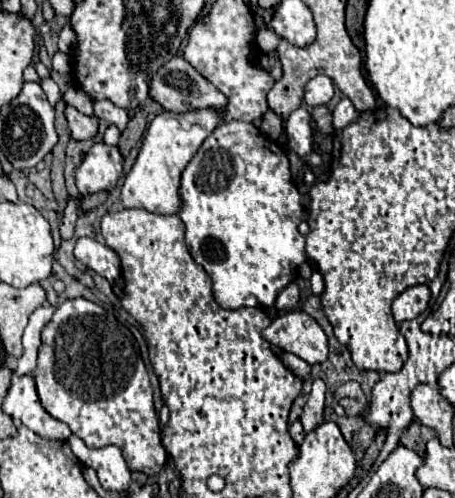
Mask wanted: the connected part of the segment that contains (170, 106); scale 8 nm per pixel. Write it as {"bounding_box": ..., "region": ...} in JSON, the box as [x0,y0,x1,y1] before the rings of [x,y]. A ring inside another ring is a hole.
{"bounding_box":[150,56,226,114],"region":[[[174,56],[170,58],[158,72],[156,76],[150,80],[150,98],[160,104],[164,110],[182,114],[188,110],[196,110],[196,108],[224,108],[226,106],[226,98],[224,94],[220,94],[208,80],[204,80],[182,56]]]}

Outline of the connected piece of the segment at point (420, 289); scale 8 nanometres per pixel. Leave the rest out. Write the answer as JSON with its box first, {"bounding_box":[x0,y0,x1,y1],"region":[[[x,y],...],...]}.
{"bounding_box":[392,284,430,324],"region":[[[426,284],[424,286],[412,286],[412,288],[408,288],[392,304],[394,320],[400,324],[404,320],[416,318],[420,312],[424,312],[424,308],[428,306],[428,300],[430,300],[430,290],[428,290]]]}

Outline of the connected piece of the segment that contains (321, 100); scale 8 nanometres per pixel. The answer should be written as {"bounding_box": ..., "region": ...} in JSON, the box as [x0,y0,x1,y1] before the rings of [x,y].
{"bounding_box":[304,74,334,106],"region":[[[320,74],[320,76],[314,76],[308,84],[306,84],[306,94],[304,94],[304,100],[308,106],[322,106],[322,104],[328,104],[330,98],[334,96],[334,84],[328,76]]]}

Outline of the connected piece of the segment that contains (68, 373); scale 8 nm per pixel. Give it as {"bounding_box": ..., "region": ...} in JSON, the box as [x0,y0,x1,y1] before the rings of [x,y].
{"bounding_box":[34,298,166,476],"region":[[[74,298],[64,300],[42,330],[38,366],[34,370],[42,408],[66,422],[88,448],[116,444],[130,470],[154,476],[166,464],[160,428],[152,404],[152,388],[140,348],[126,326],[120,326],[102,306]]]}

